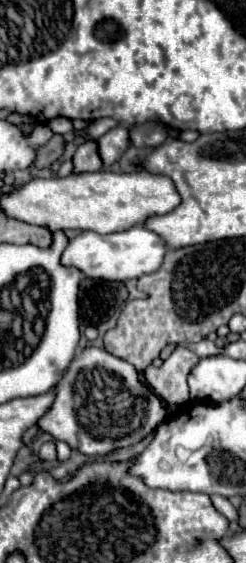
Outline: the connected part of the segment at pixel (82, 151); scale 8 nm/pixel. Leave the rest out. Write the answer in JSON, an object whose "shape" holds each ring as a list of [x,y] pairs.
{"shape":[[[89,138],[85,140],[75,156],[73,156],[73,164],[75,164],[75,172],[97,172],[103,166],[103,160],[99,156],[99,148],[97,148],[97,140]]]}

